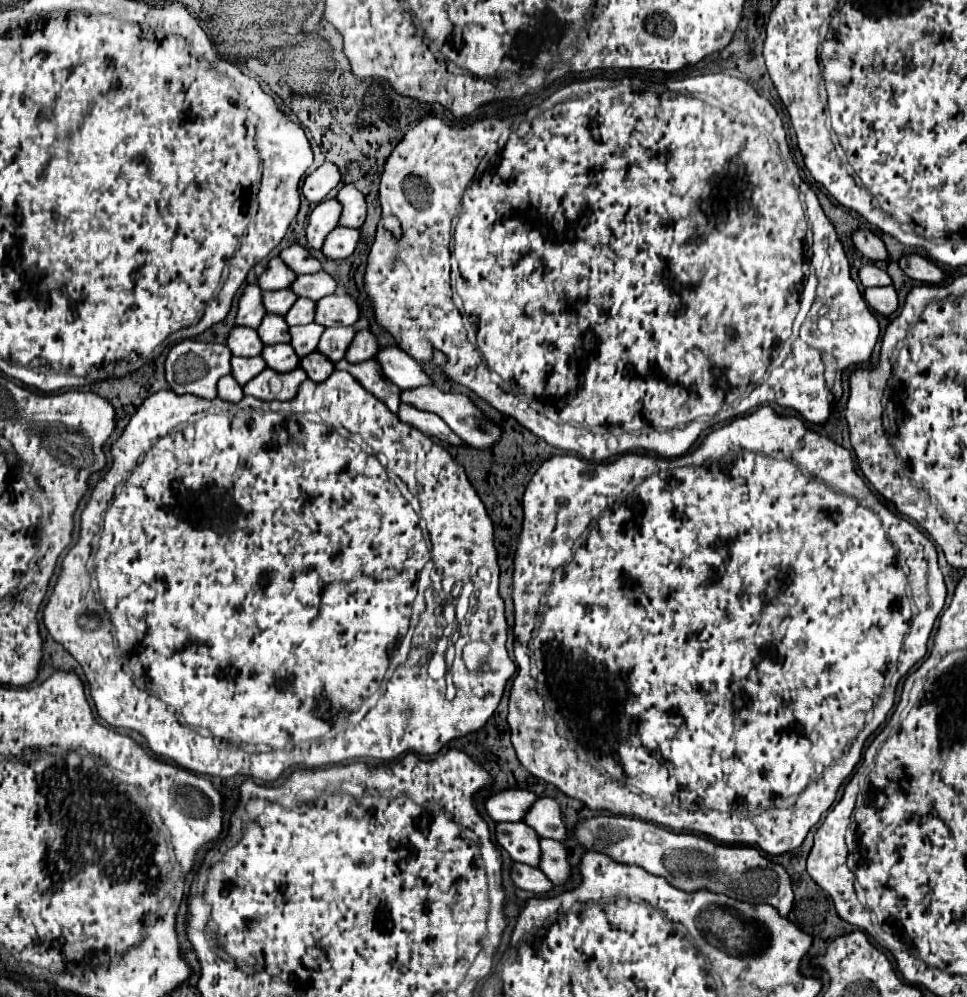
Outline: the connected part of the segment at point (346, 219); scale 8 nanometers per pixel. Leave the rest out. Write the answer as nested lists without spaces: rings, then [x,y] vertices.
[[[346,183],[338,191],[336,201],[342,205],[342,215],[340,215],[338,225],[352,227],[352,229],[362,227],[366,219],[366,203],[364,203],[364,195],[352,183]]]

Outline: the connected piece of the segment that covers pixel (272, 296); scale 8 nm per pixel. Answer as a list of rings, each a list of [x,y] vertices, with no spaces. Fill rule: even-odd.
[[[278,289],[278,291],[264,291],[262,293],[266,313],[274,313],[274,315],[286,315],[286,311],[290,309],[290,305],[294,305],[296,299],[298,297],[290,289]]]

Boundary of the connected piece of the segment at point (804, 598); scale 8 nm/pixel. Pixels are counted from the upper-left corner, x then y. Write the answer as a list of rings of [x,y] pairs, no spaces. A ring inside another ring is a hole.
[[[770,405],[758,407],[754,413],[732,419],[720,429],[714,429],[708,433],[700,447],[696,447],[692,453],[686,453],[682,457],[674,459],[658,459],[654,461],[648,455],[640,453],[626,453],[620,455],[614,461],[608,463],[594,463],[580,459],[576,455],[556,455],[542,463],[542,467],[534,473],[530,479],[522,509],[524,509],[524,521],[522,531],[516,545],[514,555],[514,583],[512,583],[512,601],[514,601],[514,663],[518,667],[510,691],[510,703],[508,703],[508,727],[512,733],[512,745],[516,749],[518,761],[534,775],[544,779],[546,783],[556,785],[562,793],[568,797],[584,801],[592,811],[610,811],[614,815],[632,815],[644,821],[660,823],[664,827],[670,827],[674,831],[694,831],[712,837],[720,843],[744,843],[744,845],[756,845],[768,855],[782,855],[786,851],[798,849],[804,843],[804,837],[808,831],[820,821],[822,813],[828,811],[832,801],[836,799],[838,787],[844,783],[844,779],[852,773],[856,763],[860,761],[860,753],[864,747],[864,741],[884,723],[888,711],[894,705],[894,691],[900,681],[928,651],[928,637],[932,633],[934,621],[940,615],[944,601],[946,601],[946,585],[942,571],[938,569],[936,561],[936,547],[924,537],[922,531],[918,531],[912,523],[908,523],[902,517],[886,515],[884,503],[876,499],[876,495],[868,489],[868,485],[862,481],[862,477],[856,473],[854,457],[848,449],[842,445],[830,441],[824,435],[818,435],[810,431],[798,417],[782,417],[778,415]],[[898,559],[904,559],[910,567],[908,575],[904,575],[902,565]],[[906,585],[912,589],[912,599],[906,595]],[[610,719],[624,719],[624,731],[628,735],[622,737],[622,747],[618,745],[620,739],[616,739],[616,733],[610,731]]]

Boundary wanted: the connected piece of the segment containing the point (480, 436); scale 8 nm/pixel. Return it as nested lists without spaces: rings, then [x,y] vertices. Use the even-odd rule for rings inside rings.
[[[424,385],[424,387],[416,387],[416,389],[406,389],[400,391],[400,401],[408,403],[420,411],[432,411],[438,417],[442,417],[446,421],[446,425],[466,443],[470,443],[472,447],[478,449],[486,449],[490,445],[494,445],[500,437],[500,427],[496,423],[492,423],[490,419],[486,419],[476,407],[474,403],[466,397],[466,395],[452,395],[452,393],[442,393],[436,385]]]

